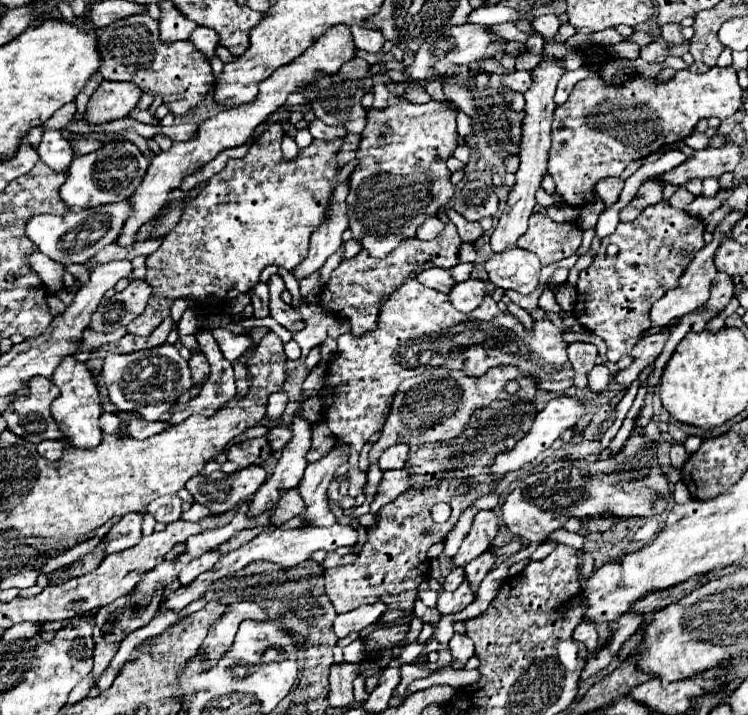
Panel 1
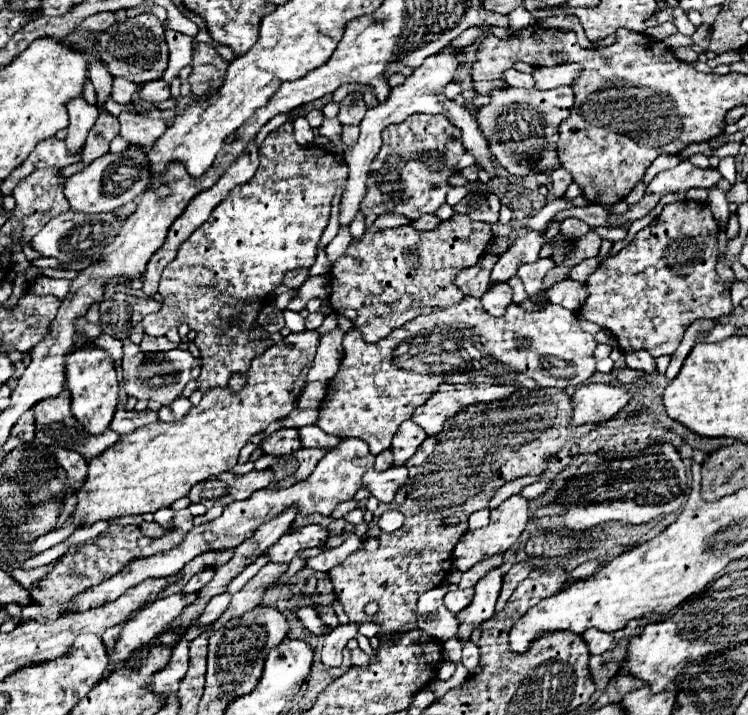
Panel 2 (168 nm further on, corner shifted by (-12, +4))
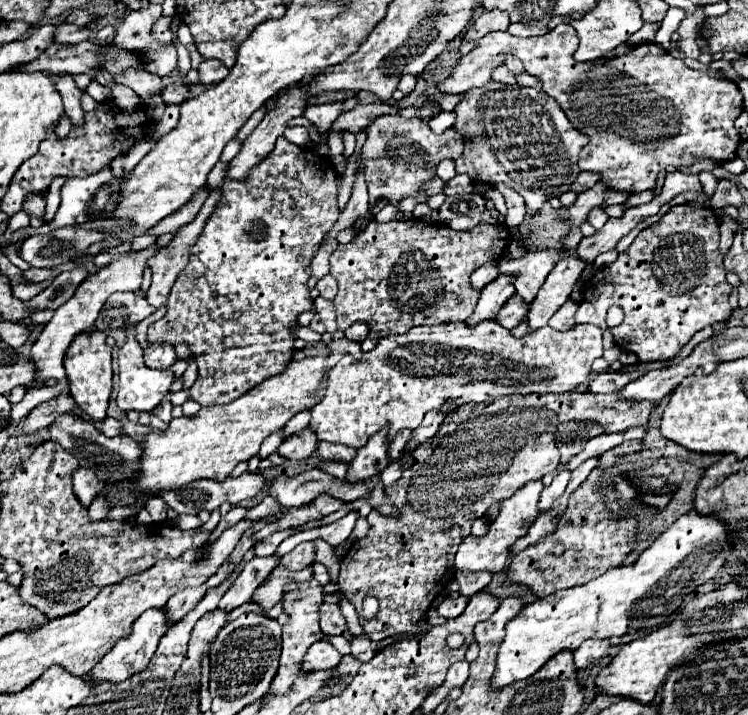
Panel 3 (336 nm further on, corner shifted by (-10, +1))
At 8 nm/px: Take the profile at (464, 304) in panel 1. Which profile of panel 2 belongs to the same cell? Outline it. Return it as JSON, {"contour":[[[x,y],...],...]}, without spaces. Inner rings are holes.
{"contour":[[[506,282],[492,284],[480,298],[482,308],[492,316],[502,316],[506,312],[506,306],[512,302],[512,290]]]}

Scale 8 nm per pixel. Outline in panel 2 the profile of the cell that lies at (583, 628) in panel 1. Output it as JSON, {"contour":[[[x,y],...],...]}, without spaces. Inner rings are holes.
{"contour":[[[588,628],[588,632],[584,632],[584,640],[588,642],[592,654],[604,654],[606,650],[610,650],[614,636],[610,632],[602,632],[598,628]]]}

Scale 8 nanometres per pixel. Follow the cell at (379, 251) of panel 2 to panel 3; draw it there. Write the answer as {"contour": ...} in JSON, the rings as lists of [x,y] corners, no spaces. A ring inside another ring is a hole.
{"contour":[[[422,219],[390,221],[376,223],[370,221],[348,245],[338,245],[330,257],[330,273],[340,285],[338,295],[334,297],[338,329],[348,329],[354,321],[366,321],[370,325],[370,339],[364,339],[362,351],[370,351],[378,339],[390,333],[406,333],[414,325],[424,321],[424,325],[440,325],[452,321],[466,321],[480,297],[480,291],[472,287],[470,275],[488,261],[500,259],[504,249],[510,245],[512,233],[504,225],[480,223],[472,231],[454,231],[442,225],[424,223]]]}

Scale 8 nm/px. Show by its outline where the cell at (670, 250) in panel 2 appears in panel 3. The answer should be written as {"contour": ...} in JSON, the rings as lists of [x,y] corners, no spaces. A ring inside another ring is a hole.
{"contour":[[[692,205],[672,207],[658,223],[640,231],[634,243],[620,253],[612,265],[594,273],[576,311],[576,323],[590,323],[600,329],[608,329],[606,313],[612,305],[618,305],[624,311],[624,321],[622,325],[610,329],[616,345],[622,351],[636,353],[646,369],[664,367],[698,331],[702,331],[706,325],[728,321],[732,315],[732,307],[728,303],[732,285],[726,281],[726,269],[722,263],[724,257],[718,251],[718,241],[720,233],[716,211],[706,207],[696,209]]]}

